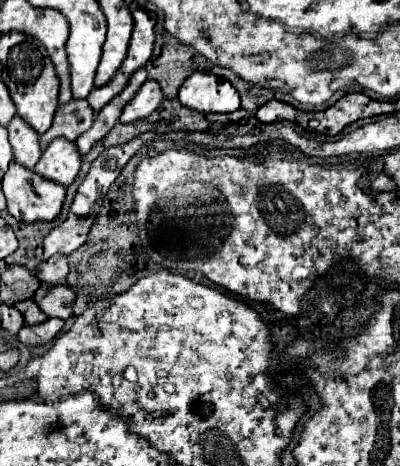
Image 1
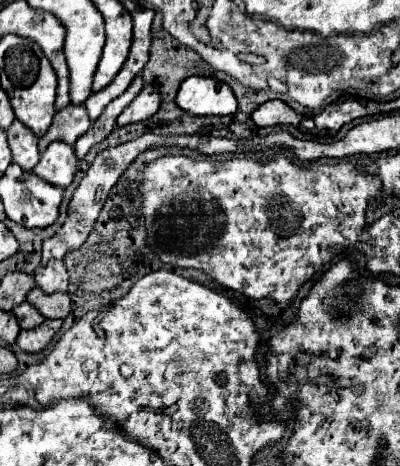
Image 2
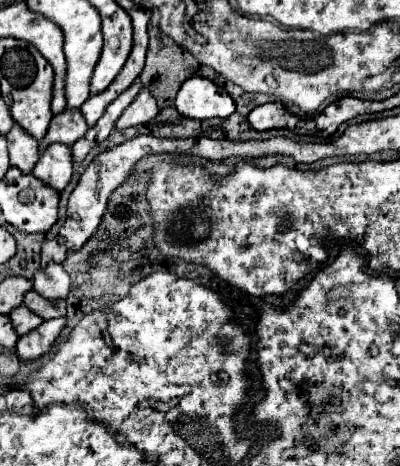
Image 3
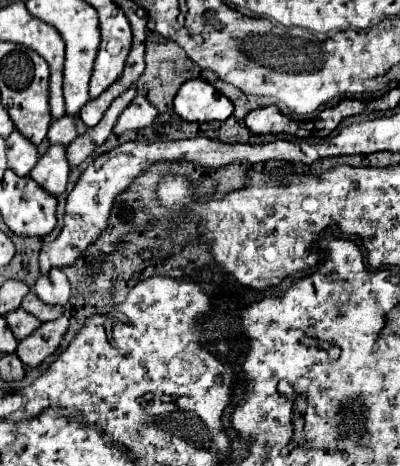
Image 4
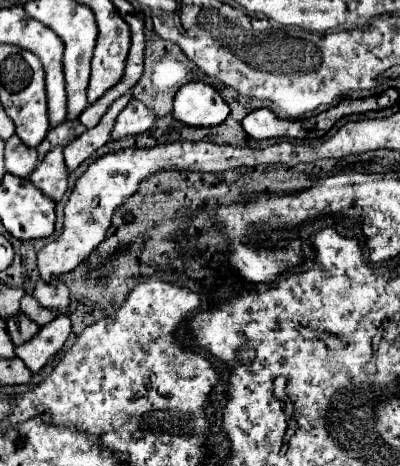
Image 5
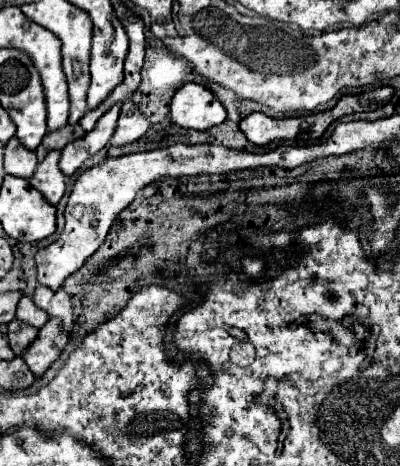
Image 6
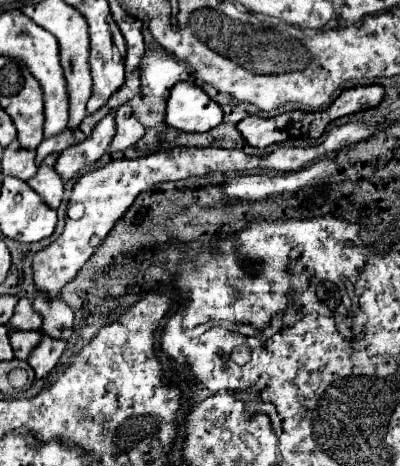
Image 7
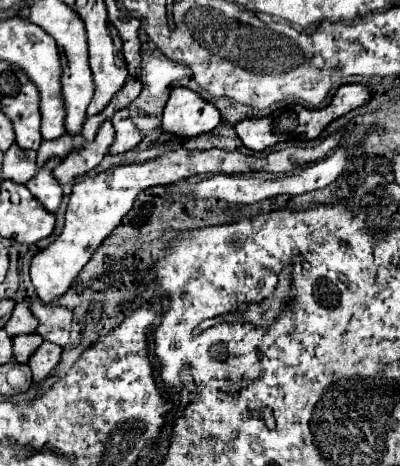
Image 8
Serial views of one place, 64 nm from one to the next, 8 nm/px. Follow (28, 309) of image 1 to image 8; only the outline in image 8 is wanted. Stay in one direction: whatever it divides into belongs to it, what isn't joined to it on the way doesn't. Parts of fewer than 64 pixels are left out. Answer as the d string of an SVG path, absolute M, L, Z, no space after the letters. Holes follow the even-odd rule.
M36 332L32 334L20 334L20 336L14 336L12 338L12 344L14 344L14 360L20 362L20 364L26 364L28 358L32 356L32 352L44 342L44 338Z

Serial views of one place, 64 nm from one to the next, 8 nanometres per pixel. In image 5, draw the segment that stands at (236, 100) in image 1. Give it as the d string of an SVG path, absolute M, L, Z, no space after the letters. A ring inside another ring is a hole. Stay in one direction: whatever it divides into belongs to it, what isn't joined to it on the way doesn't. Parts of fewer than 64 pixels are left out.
M206 82L184 84L174 98L174 118L188 126L216 126L230 114L224 98Z

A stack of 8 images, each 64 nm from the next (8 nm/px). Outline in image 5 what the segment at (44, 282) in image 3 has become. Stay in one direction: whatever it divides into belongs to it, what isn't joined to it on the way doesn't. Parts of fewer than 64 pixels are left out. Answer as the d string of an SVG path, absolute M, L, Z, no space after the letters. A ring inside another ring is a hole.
M42 280L36 282L34 298L50 310L58 310L60 314L68 312L70 296L68 296L68 286L62 280L52 280L52 284L44 284Z

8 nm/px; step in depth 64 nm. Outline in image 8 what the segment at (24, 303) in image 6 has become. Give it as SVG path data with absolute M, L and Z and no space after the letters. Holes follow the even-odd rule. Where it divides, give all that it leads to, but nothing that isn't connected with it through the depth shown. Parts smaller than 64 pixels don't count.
M16 304L12 318L8 320L8 324L4 326L4 330L8 332L8 336L16 336L16 334L26 334L26 332L34 332L38 326L34 314L30 312L28 304Z

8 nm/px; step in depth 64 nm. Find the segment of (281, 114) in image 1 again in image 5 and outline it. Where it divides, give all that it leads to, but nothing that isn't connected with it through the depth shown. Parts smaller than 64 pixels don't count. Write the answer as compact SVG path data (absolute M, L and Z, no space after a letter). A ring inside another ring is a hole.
M268 108L250 112L242 120L242 126L248 132L248 136L254 138L254 140L282 138L282 136L286 136L286 138L298 138L300 130L302 130L300 120L282 120L272 110L268 110Z

